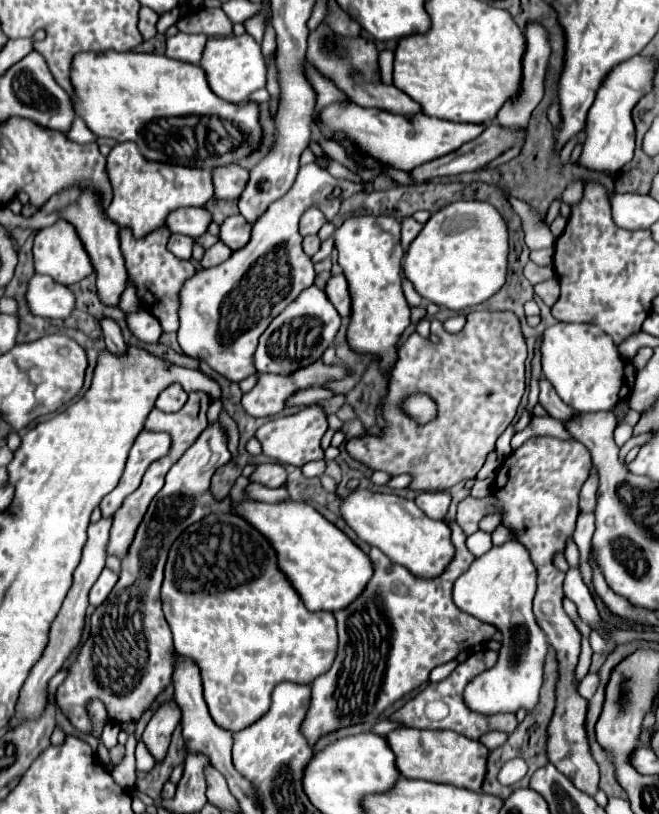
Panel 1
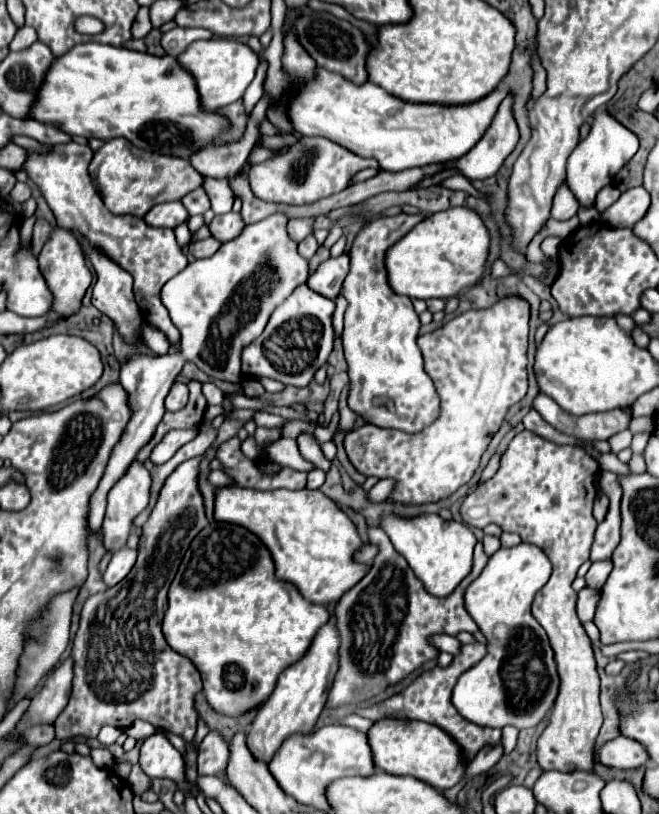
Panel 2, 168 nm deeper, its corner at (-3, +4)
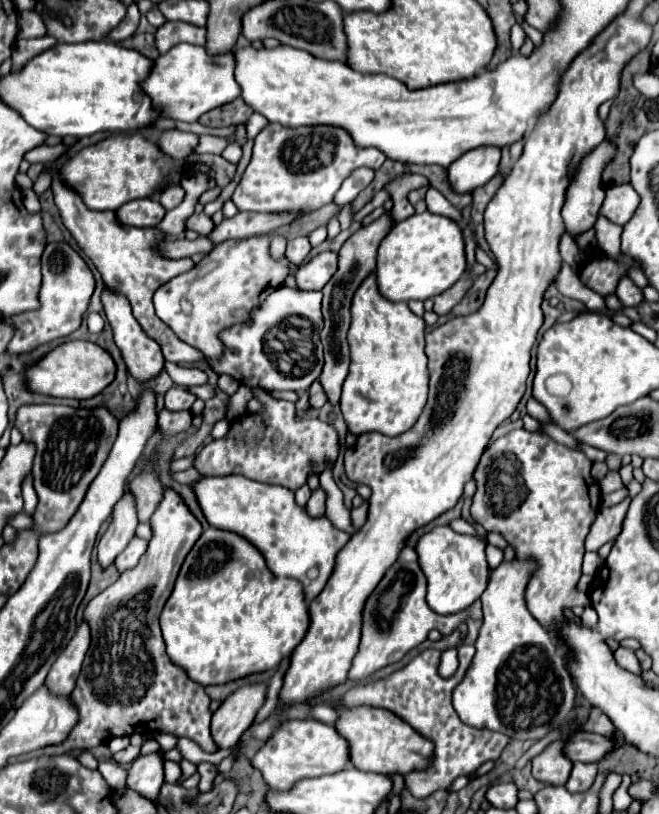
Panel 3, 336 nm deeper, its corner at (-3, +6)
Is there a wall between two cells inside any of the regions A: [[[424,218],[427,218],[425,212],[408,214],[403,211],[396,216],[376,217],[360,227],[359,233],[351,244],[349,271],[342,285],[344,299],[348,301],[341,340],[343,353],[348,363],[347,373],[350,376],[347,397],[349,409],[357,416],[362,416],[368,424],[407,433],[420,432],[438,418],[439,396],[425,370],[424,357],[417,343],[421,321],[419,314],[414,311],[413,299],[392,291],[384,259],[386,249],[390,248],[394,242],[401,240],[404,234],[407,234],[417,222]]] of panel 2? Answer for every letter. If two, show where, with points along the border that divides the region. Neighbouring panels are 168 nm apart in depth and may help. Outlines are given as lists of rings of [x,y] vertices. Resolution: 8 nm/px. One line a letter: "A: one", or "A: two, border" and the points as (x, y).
A: one

